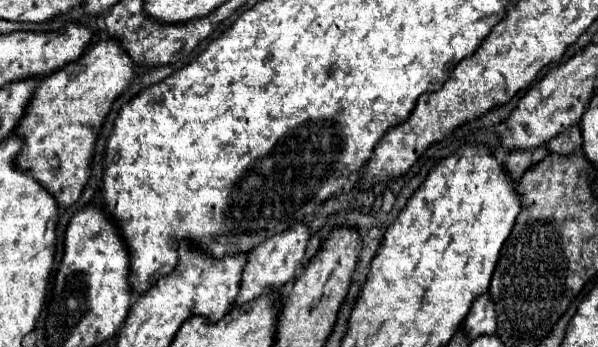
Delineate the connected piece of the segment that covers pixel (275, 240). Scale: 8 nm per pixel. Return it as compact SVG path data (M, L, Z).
M298 222L294 228L282 234L276 234L268 238L264 244L260 244L260 248L254 248L254 252L250 252L246 258L246 266L242 272L242 284L240 284L240 292L238 292L234 306L242 306L250 300L256 300L258 296L262 296L264 290L278 292L286 282L290 282L298 272L298 266L302 264L308 240L310 240L308 226L304 222Z

